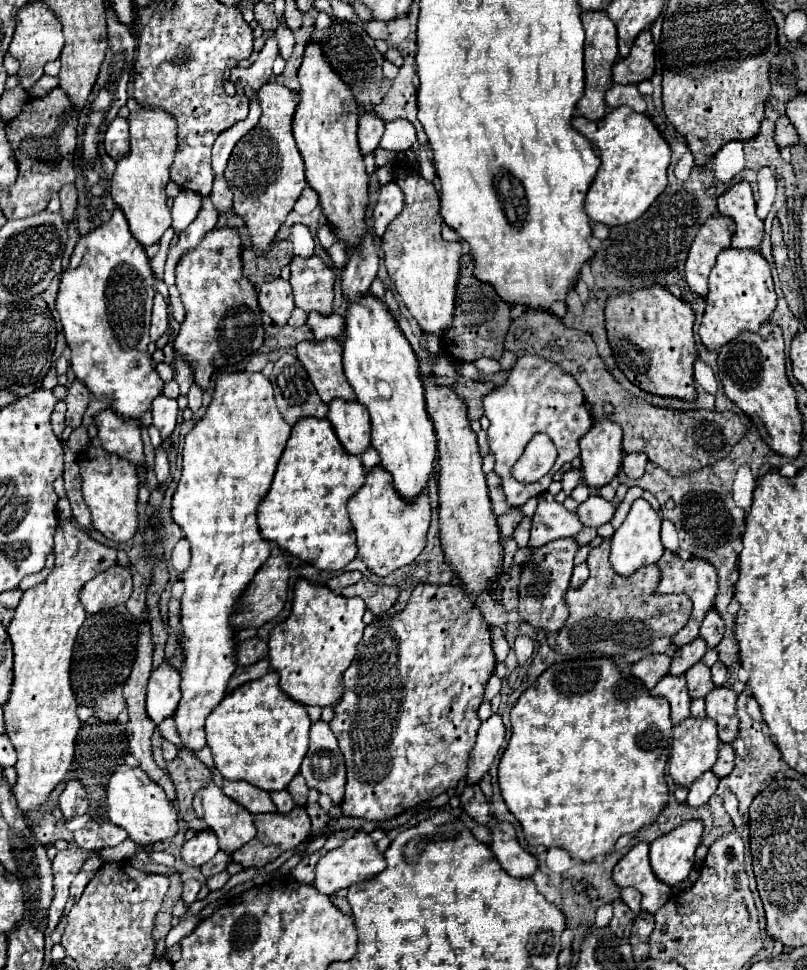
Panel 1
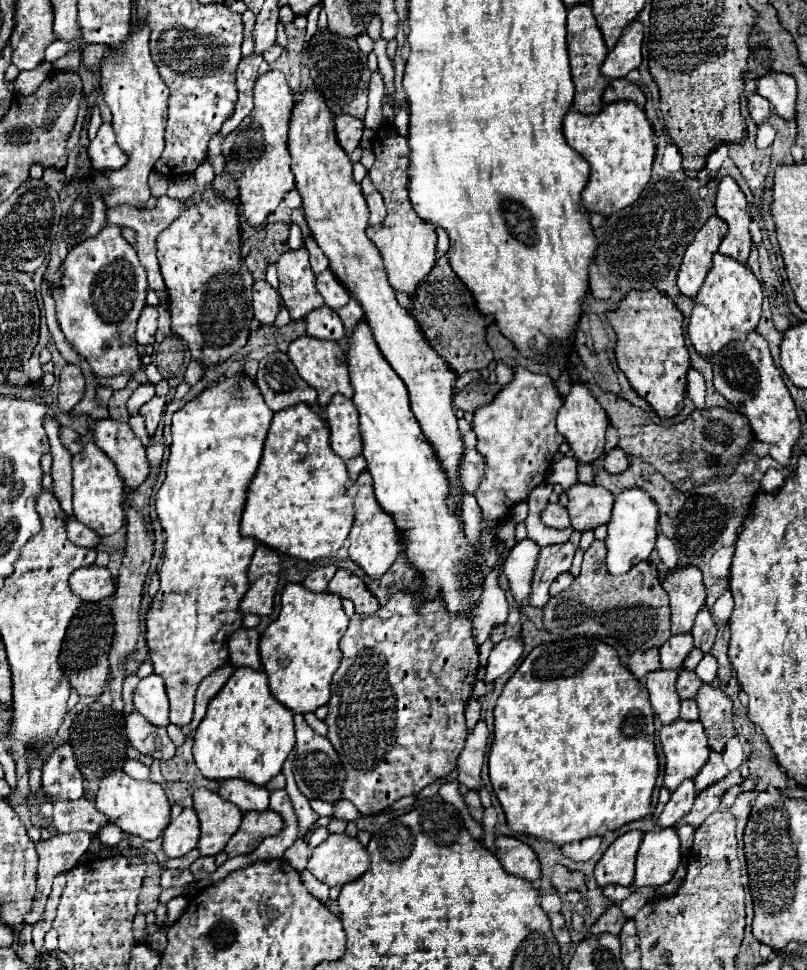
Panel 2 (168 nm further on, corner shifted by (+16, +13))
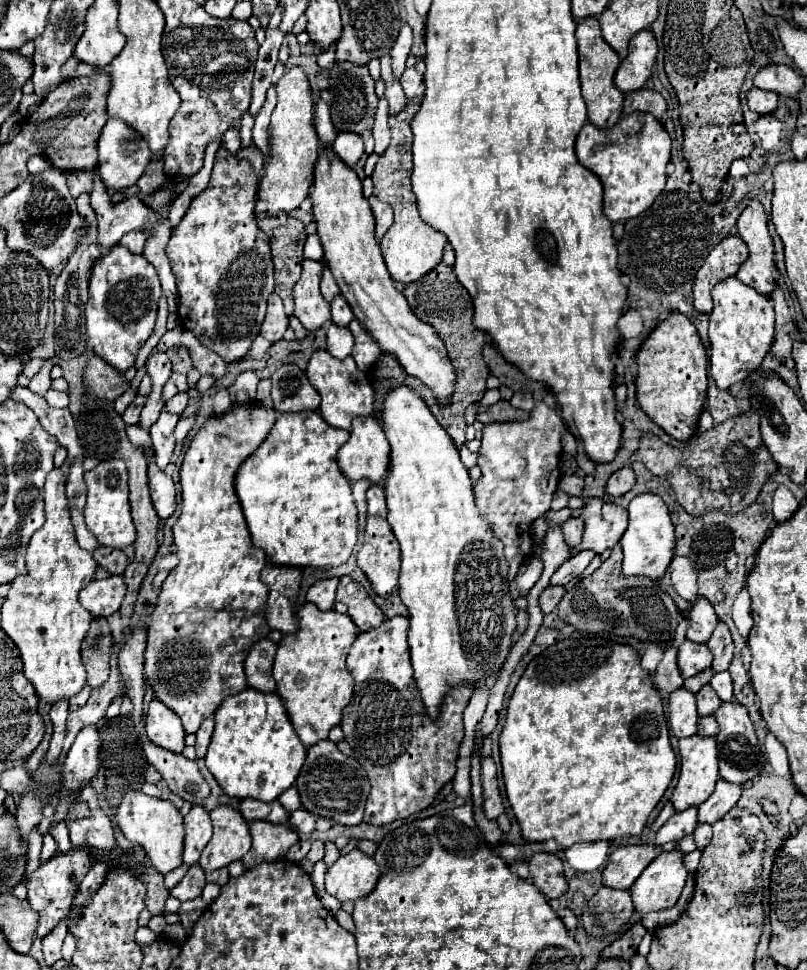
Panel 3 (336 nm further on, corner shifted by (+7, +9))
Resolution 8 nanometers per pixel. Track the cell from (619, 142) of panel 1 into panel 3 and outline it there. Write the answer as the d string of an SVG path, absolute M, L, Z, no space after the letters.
M631 113L619 119L611 129L599 129L587 123L577 135L577 159L595 173L603 185L603 213L609 221L627 221L653 205L665 189L667 163L671 159L671 137L665 127L649 113Z

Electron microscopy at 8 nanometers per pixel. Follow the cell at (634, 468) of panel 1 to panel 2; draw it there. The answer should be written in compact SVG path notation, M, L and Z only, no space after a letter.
M614 447L612 451L606 453L606 457L604 457L604 469L608 473L620 473L626 467L628 467L628 457L626 457L626 453L620 447Z

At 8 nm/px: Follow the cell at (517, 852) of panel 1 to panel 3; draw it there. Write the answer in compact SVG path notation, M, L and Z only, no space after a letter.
M537 853L529 861L531 881L547 899L559 899L567 893L567 879L563 875L563 863L553 853Z

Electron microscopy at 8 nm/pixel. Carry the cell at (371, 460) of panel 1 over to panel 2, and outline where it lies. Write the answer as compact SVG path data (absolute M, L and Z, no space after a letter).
M356 455L356 457L348 459L348 461L346 461L346 467L348 467L350 479L354 481L354 479L356 479L364 469L366 469L366 459L364 459L364 455Z

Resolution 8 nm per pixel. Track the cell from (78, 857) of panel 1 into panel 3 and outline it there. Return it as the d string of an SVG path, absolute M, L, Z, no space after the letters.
M71 849L65 855L55 855L53 859L49 859L47 863L43 863L25 883L27 885L27 899L31 903L31 907L41 915L39 927L37 927L37 935L45 937L49 935L49 931L53 931L53 927L57 927L57 923L61 919L67 919L69 909L71 909L71 901L73 895L79 887L79 883L83 881L83 877L87 875L87 871L91 869L91 855L87 849Z

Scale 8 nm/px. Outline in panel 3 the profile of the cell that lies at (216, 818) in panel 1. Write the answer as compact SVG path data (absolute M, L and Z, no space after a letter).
M215 807L209 815L213 823L213 837L203 849L199 865L205 871L215 871L243 859L251 847L251 835L247 821L233 807Z

